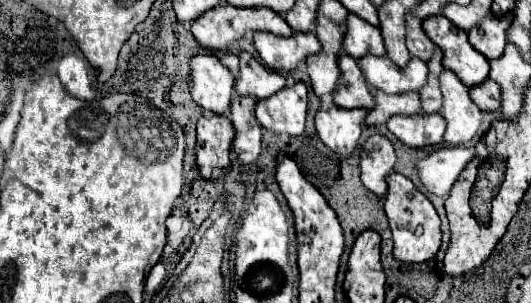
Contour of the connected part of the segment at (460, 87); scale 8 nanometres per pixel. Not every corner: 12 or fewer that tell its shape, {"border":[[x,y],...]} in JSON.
{"border":[[442,70],[444,140],[468,142],[482,120],[468,88]]}

